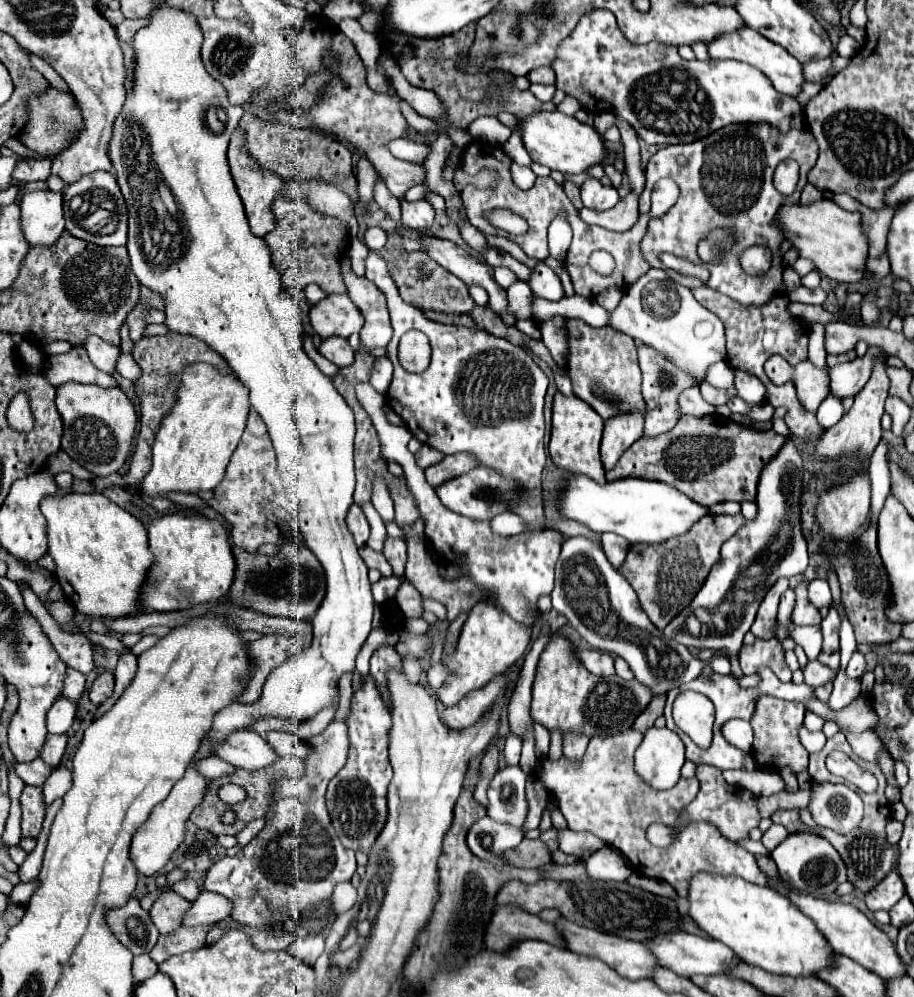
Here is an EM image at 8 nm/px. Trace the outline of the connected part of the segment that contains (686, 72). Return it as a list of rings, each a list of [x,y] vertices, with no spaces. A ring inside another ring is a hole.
[[[591,10],[579,20],[571,36],[561,42],[553,70],[557,74],[555,86],[559,90],[575,96],[581,106],[593,114],[611,112],[625,118],[637,136],[647,144],[695,142],[729,124],[765,122],[781,132],[789,132],[793,126],[805,128],[805,116],[799,102],[795,98],[779,94],[769,78],[765,78],[765,74],[761,74],[757,68],[737,60],[683,60],[677,54],[675,46],[657,42],[635,46],[625,40],[617,28],[615,16],[609,10]]]

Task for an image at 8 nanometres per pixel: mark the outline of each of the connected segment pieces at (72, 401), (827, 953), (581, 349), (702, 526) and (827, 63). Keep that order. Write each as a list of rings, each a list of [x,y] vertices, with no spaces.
[[[67,382],[65,386],[57,386],[55,404],[63,418],[61,448],[85,470],[97,476],[119,472],[131,452],[131,440],[137,426],[137,412],[125,392],[121,388]]]
[[[697,874],[689,884],[689,916],[705,930],[711,938],[727,944],[741,960],[751,966],[759,966],[771,974],[787,974],[787,976],[817,976],[817,972],[831,968],[835,950],[831,950],[829,942],[817,930],[815,922],[801,914],[797,906],[783,896],[781,892],[765,886],[751,884],[739,876],[717,876],[717,874]]]
[[[567,320],[569,330],[569,360],[567,370],[573,382],[573,392],[587,402],[603,420],[637,408],[645,412],[641,396],[641,370],[637,364],[635,340],[613,328],[587,328],[581,320]]]
[[[741,514],[735,516],[711,516],[701,518],[687,534],[671,538],[663,544],[633,544],[629,548],[625,566],[621,566],[621,576],[629,580],[633,590],[641,600],[641,608],[649,616],[649,620],[663,630],[701,590],[711,566],[719,560],[719,548],[725,540],[729,540],[741,526],[745,518]]]
[[[819,60],[819,62],[803,64],[803,70],[805,70],[805,80],[807,82],[825,84],[831,76],[831,60]]]

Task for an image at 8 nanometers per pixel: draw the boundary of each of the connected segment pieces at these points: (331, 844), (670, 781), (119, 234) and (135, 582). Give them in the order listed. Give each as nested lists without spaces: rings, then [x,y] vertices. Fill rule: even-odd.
[[[331,722],[325,732],[319,736],[313,736],[307,740],[311,752],[305,760],[305,778],[301,780],[287,780],[275,790],[273,804],[279,804],[279,808],[271,808],[265,816],[267,824],[265,828],[245,846],[241,852],[233,858],[225,856],[217,864],[211,866],[211,870],[205,876],[205,890],[223,894],[233,902],[233,918],[239,924],[247,926],[267,926],[267,924],[289,924],[299,918],[299,914],[317,910],[319,904],[327,902],[339,882],[349,882],[357,870],[355,852],[343,848],[339,842],[327,808],[325,808],[325,790],[329,780],[345,766],[347,762],[347,750],[349,750],[349,738],[347,738],[347,726],[341,722]]]
[[[649,728],[635,752],[637,774],[657,790],[669,790],[675,786],[683,762],[685,746],[669,728]]]
[[[113,172],[85,174],[85,178],[79,178],[77,182],[65,186],[65,190],[63,190],[63,212],[65,212],[65,220],[67,220],[67,232],[71,236],[81,238],[85,242],[99,244],[99,246],[125,246],[127,244],[127,208],[125,208],[123,194],[117,186]],[[85,192],[91,192],[91,206],[89,206],[89,212],[85,216],[79,216],[79,214],[69,210],[69,200],[75,194],[85,194]]]
[[[101,494],[49,496],[41,504],[41,512],[47,518],[49,554],[57,564],[57,582],[63,586],[65,598],[75,606],[75,610],[91,618],[109,620],[141,614],[141,610],[137,610],[137,594],[141,592],[141,582],[145,582],[149,566],[153,566],[153,554],[149,550],[145,526],[127,510]]]

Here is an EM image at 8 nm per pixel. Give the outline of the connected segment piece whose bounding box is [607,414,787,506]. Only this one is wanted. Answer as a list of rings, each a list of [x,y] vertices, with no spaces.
[[[721,414],[703,418],[683,416],[673,430],[655,438],[639,438],[629,446],[617,466],[607,472],[607,480],[659,480],[687,494],[701,506],[713,506],[727,500],[755,502],[755,482],[759,482],[761,470],[777,456],[785,442],[787,438],[775,430],[751,430]]]

